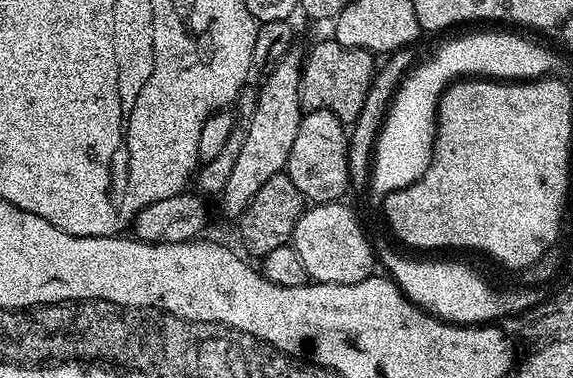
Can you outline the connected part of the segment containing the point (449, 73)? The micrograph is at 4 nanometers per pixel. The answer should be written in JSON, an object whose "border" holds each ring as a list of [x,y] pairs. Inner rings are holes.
{"border":[[[506,30],[483,31],[480,35],[463,35],[460,39],[451,39],[432,59],[427,59],[418,64],[411,74],[403,80],[399,90],[396,91],[391,101],[391,108],[387,110],[386,121],[379,131],[378,141],[375,143],[375,160],[372,163],[369,195],[375,202],[382,199],[397,189],[405,189],[405,185],[413,185],[429,169],[431,154],[435,148],[435,124],[439,118],[439,99],[443,92],[452,83],[464,77],[486,77],[491,81],[534,81],[546,76],[551,67],[551,55],[543,47],[522,39],[519,35],[506,35]]]}

